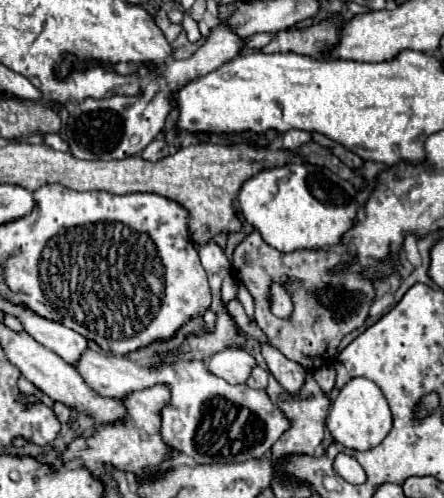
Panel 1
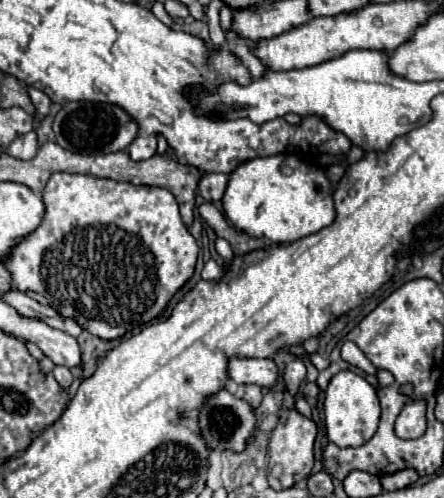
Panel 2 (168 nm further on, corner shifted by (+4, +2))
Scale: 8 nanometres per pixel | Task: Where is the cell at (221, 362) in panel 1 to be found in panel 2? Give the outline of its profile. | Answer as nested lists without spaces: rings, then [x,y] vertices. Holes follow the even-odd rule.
[[[234,358],[228,362],[228,374],[236,384],[256,384],[272,388],[278,380],[278,366],[272,360]]]

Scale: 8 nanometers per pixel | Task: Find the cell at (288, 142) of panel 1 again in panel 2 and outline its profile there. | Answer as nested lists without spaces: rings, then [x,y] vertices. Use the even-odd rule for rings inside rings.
[[[204,174],[198,182],[198,194],[212,202],[212,204],[218,204],[224,196],[224,188],[228,184],[228,174]]]

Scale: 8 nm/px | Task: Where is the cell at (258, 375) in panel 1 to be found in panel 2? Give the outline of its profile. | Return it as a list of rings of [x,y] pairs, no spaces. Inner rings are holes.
[[[240,384],[240,386],[236,388],[236,394],[234,394],[234,396],[246,400],[254,410],[256,410],[256,408],[260,406],[260,402],[262,402],[262,390],[260,390],[256,384]]]

